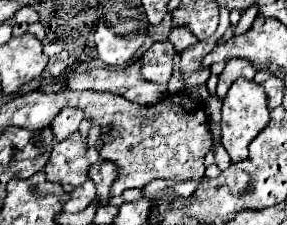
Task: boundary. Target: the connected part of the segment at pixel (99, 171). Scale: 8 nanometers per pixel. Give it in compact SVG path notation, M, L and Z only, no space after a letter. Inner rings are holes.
M97 160L91 168L89 168L89 178L95 182L97 186L97 200L101 204L107 204L107 200L111 198L109 194L109 186L111 182L117 178L117 172L115 172L115 166L109 164L107 160Z

